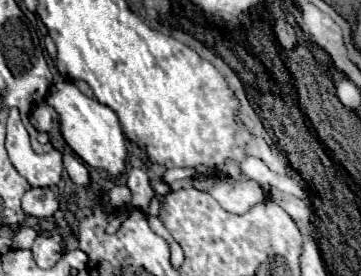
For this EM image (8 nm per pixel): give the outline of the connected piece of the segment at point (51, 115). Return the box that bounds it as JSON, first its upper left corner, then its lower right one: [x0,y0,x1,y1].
[31,102,59,132]

